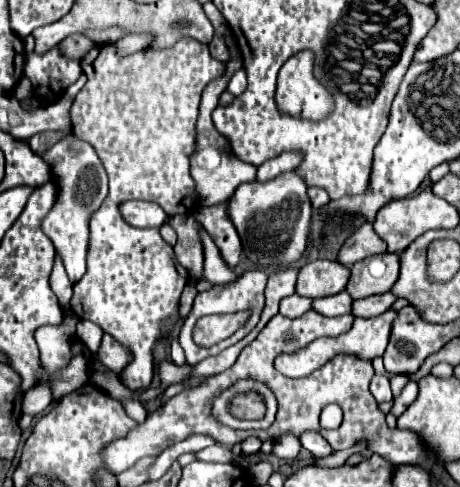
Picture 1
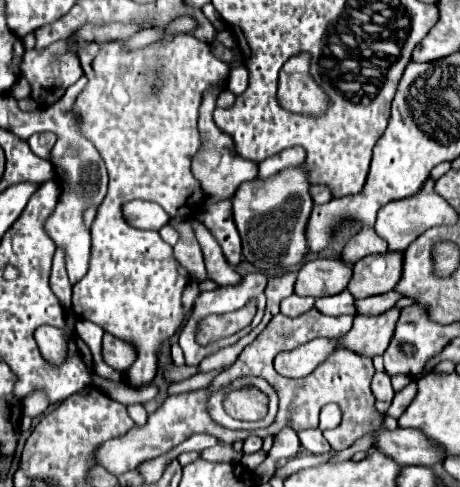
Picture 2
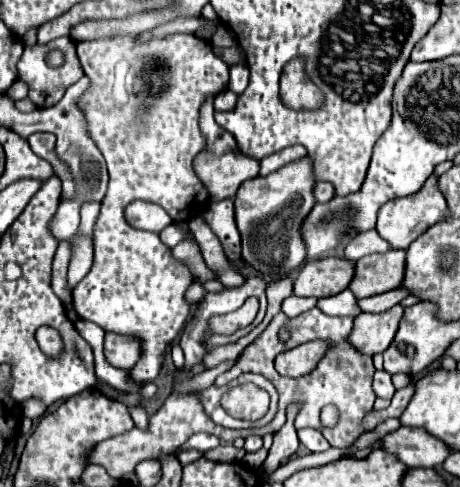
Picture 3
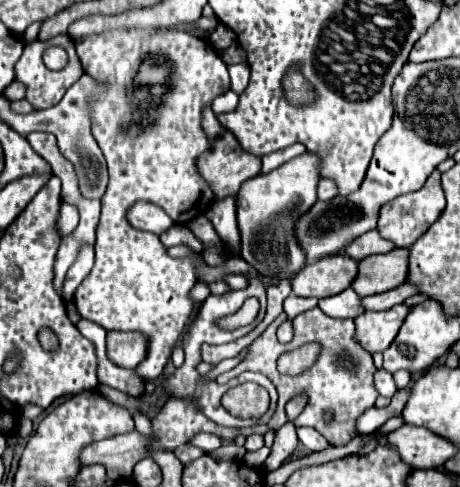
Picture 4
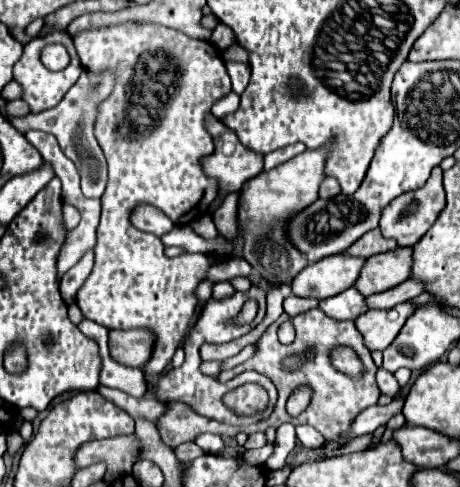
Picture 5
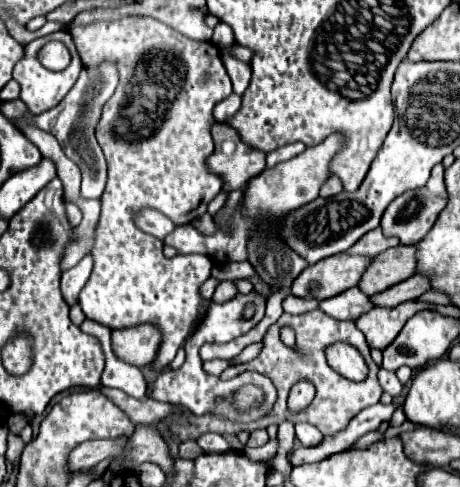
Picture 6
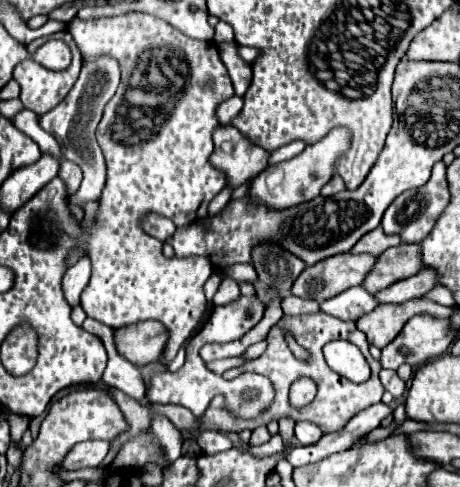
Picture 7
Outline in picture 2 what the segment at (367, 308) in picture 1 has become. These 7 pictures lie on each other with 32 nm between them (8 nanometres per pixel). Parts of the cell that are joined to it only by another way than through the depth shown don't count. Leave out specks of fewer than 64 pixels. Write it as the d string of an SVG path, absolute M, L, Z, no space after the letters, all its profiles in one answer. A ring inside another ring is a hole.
M390 290L386 294L378 294L378 296L368 296L368 298L362 298L362 300L356 300L356 314L378 316L378 314L390 310L396 304L398 298L402 298L402 296L396 294L394 290Z

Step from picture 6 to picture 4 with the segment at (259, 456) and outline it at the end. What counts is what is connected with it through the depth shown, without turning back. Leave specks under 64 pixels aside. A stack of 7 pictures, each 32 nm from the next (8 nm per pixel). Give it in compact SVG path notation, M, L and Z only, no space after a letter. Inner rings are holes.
M260 448L260 450L256 450L256 452L246 452L246 456L244 456L244 460L246 460L246 466L250 466L250 468L262 468L262 464L264 464L264 460L268 458L268 454L270 454L270 448Z

